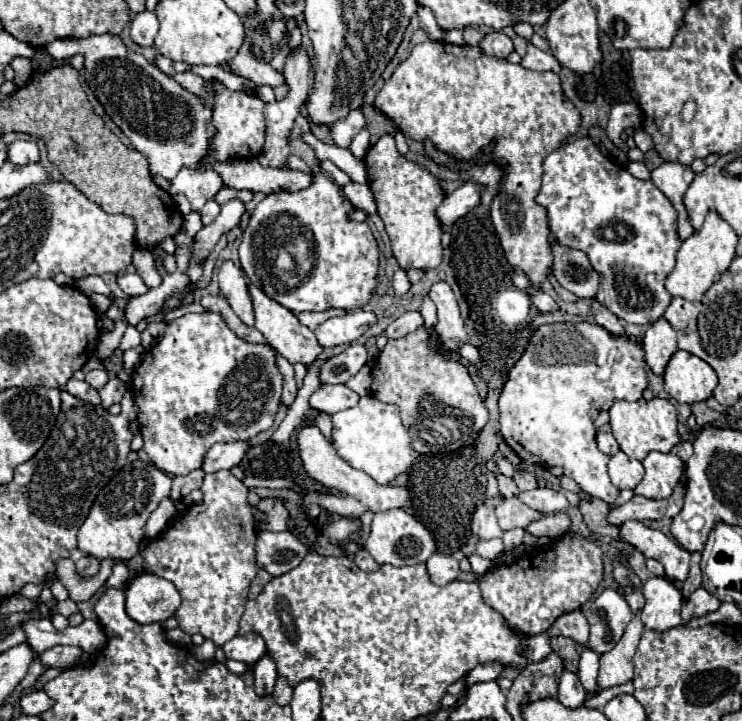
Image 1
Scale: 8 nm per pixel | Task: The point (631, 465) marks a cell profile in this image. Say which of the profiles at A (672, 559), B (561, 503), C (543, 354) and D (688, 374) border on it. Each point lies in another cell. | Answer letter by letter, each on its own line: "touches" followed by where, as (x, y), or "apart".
A: apart
B: apart
C: touches (609, 476)
D: apart

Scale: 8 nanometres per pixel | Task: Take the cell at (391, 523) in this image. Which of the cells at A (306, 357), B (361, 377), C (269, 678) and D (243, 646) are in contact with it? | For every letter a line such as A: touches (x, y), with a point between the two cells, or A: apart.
A: apart
B: apart
C: apart
D: apart

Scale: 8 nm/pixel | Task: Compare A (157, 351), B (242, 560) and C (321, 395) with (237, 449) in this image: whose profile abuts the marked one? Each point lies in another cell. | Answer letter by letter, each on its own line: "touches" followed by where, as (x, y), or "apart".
A: touches (222, 442)
B: touches (218, 470)
C: apart

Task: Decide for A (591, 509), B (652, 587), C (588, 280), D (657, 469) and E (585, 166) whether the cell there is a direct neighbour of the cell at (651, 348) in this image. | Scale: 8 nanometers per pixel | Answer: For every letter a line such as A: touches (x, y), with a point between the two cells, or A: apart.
A: apart
B: apart
C: apart
D: apart
E: touches (655, 321)

